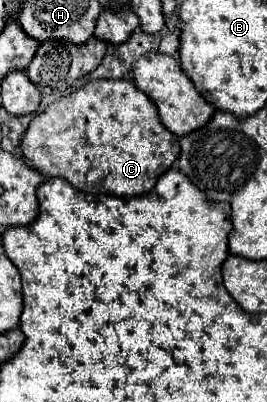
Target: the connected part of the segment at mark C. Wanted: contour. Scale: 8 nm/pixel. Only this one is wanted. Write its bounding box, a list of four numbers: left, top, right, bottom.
[19,79,179,197]

